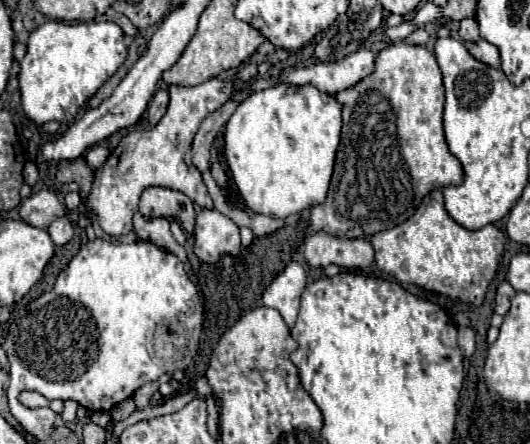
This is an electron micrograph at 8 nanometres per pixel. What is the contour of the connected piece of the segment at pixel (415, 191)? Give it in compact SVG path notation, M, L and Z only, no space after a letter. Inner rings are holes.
M404 41L400 43L394 43L394 45L388 45L386 49L382 49L376 57L376 69L372 75L368 75L366 79L362 79L358 85L342 91L342 93L336 93L336 101L340 101L344 105L342 109L342 119L344 119L344 127L342 127L342 143L338 147L338 153L336 153L336 165L334 165L334 175L332 175L332 181L330 181L330 189L328 189L328 197L322 205L316 205L312 207L312 227L316 231L324 231L332 237L344 237L348 229L352 227L360 227L364 231L366 237L372 237L374 233L378 231L384 231L384 229L392 229L404 221L408 221L414 211L418 209L420 201L434 189L442 189L442 187L448 187L448 185L460 185L464 181L464 171L462 171L462 163L450 153L448 149L448 143L444 139L444 129L442 129L442 109L444 109L444 85L442 85L442 73L440 73L440 67L436 63L436 57L434 53L430 53L426 47L420 47L420 45L408 45Z

